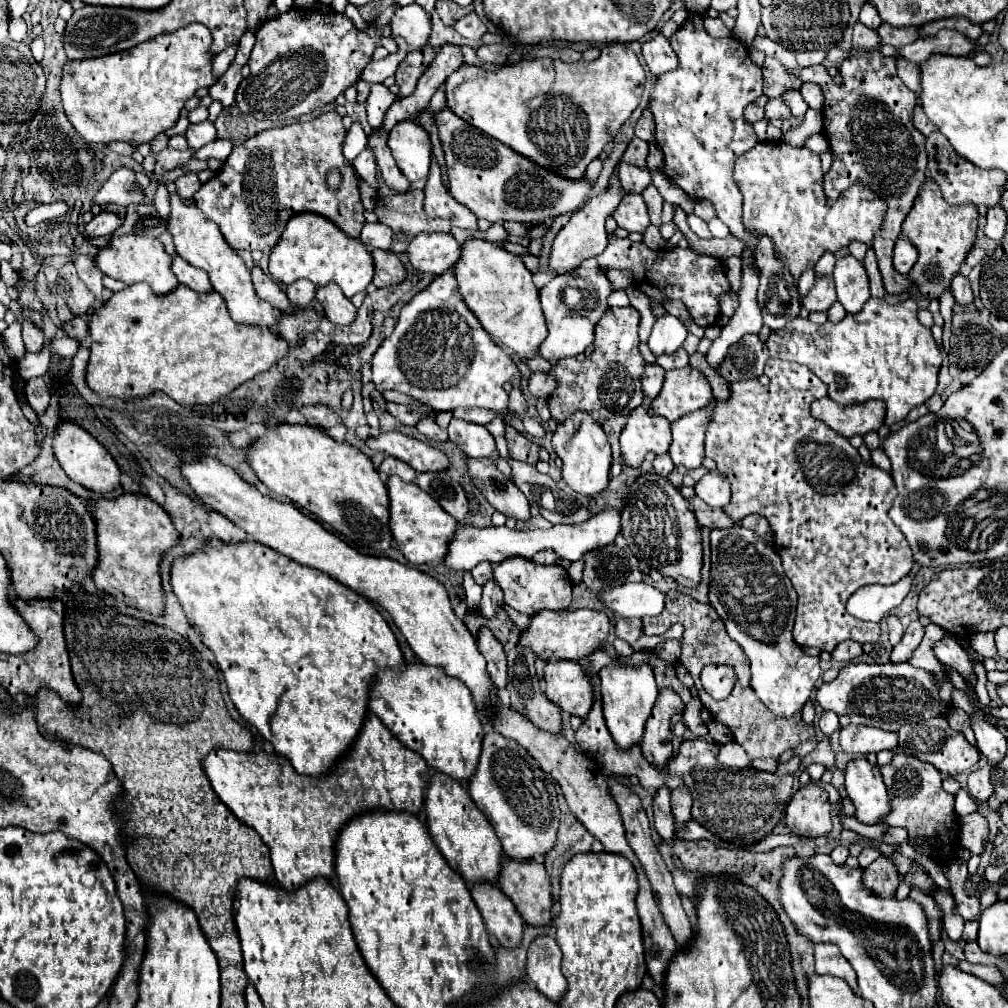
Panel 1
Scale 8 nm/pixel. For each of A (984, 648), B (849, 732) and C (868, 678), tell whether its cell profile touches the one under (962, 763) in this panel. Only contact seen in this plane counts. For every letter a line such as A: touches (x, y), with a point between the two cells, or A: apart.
A: apart
B: touches (897, 741)
C: touches (920, 720)

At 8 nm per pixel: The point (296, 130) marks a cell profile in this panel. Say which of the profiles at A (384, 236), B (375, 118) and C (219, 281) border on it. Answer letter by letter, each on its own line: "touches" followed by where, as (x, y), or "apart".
A: touches (360, 230)
B: apart
C: touches (217, 226)

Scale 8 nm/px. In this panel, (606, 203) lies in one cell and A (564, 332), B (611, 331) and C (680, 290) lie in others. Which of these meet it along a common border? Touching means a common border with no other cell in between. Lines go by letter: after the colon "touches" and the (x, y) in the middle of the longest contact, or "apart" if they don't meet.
A: touches (568, 271)
B: apart
C: touches (604, 248)

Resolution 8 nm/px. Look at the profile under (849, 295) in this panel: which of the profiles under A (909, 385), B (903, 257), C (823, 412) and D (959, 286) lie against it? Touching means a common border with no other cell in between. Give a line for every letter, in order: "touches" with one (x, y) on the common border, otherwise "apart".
A: touches (861, 309)
B: apart
C: apart
D: apart

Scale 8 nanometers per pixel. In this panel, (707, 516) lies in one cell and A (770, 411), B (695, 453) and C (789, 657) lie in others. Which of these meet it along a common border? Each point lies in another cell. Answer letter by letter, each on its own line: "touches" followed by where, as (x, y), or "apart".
A: touches (729, 515)
B: apart
C: touches (721, 528)

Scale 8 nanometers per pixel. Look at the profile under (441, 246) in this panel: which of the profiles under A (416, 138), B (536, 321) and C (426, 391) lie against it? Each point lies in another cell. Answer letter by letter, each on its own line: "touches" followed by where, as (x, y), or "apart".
A: apart
B: touches (458, 256)
C: touches (443, 271)

